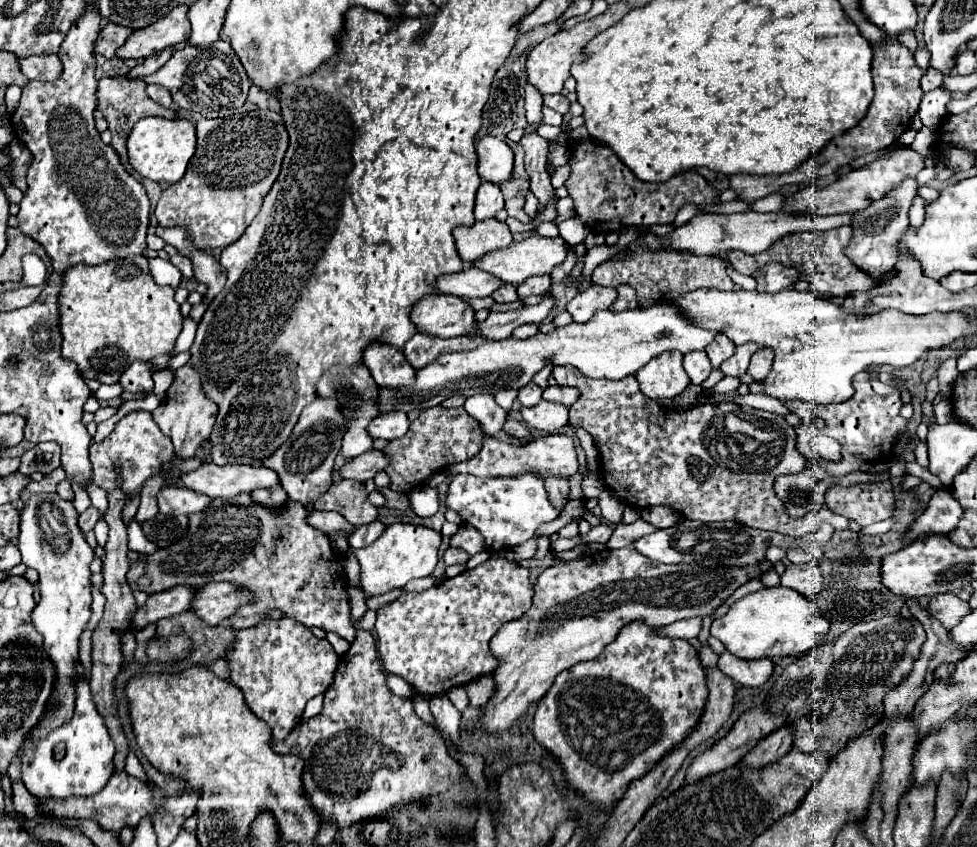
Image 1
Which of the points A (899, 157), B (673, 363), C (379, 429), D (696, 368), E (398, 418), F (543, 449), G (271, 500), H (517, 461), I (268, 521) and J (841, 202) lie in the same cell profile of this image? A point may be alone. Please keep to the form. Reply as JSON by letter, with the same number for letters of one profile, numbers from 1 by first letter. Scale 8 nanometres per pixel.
{"A":1,"B":2,"C":3,"D":4,"E":3,"F":5,"G":6,"H":5,"I":7,"J":1}

